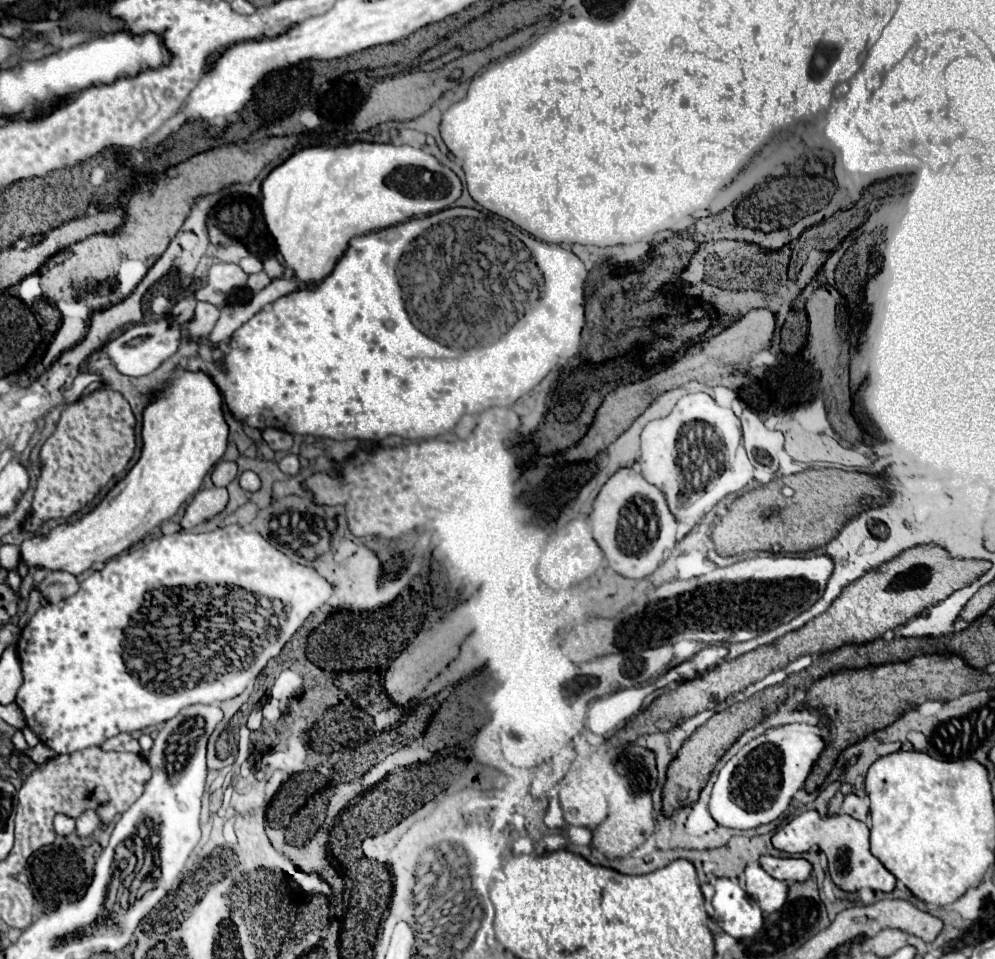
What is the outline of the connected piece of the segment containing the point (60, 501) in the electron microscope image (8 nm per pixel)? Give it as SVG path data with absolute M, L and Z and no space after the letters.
M112 390L92 392L66 406L54 434L40 448L42 472L24 530L36 532L44 522L52 518L68 518L92 502L100 488L118 476L130 462L136 448L134 426L136 418L130 404L122 394Z

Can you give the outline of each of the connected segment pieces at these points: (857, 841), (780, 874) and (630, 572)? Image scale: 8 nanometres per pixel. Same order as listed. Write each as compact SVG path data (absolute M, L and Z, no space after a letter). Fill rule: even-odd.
M814 810L802 812L804 814L804 830L806 836L810 834L810 848L824 852L830 862L830 878L840 890L856 892L860 888L892 892L896 886L894 874L890 874L884 864L870 854L870 832L868 826L848 814L830 814L830 816L814 816ZM848 854L848 858L846 858Z
M762 856L760 864L772 878L782 880L782 882L804 882L810 878L810 872L812 872L810 862L806 862L802 858Z
M636 466L620 468L594 500L592 534L602 548L608 566L624 578L650 576L676 544L676 520L668 512L662 492L644 480Z

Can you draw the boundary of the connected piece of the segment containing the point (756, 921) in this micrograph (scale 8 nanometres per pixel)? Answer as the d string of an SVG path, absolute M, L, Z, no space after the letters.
M730 878L714 882L712 908L716 924L734 938L754 936L762 928L762 910L750 904L748 894Z

